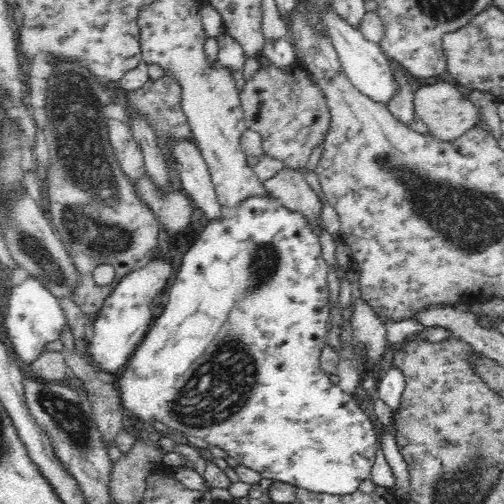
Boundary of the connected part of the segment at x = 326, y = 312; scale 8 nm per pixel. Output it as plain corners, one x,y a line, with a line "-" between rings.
272,191
244,197
230,211
225,211
219,217
212,217
190,244
190,248
182,254
178,270
168,280
168,302
125,364
118,390
123,400
122,405
134,416
150,422
162,422
168,426
168,431
202,438
208,444
222,448
230,458
255,470
263,478
312,492
343,496
354,492
363,480
371,476
371,468
380,448
368,412
352,398
352,394
332,384
326,378
327,372
320,368
321,346
327,340
326,321
330,315
330,293
326,281
330,270
321,253
320,238
314,233
313,227
304,213
284,206

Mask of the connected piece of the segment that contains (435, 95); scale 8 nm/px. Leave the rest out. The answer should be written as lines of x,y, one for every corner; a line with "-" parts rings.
446,82
420,86
414,92
413,103
415,116
426,124
430,134
443,141
454,140
474,125
484,125
479,110
465,98
464,91

